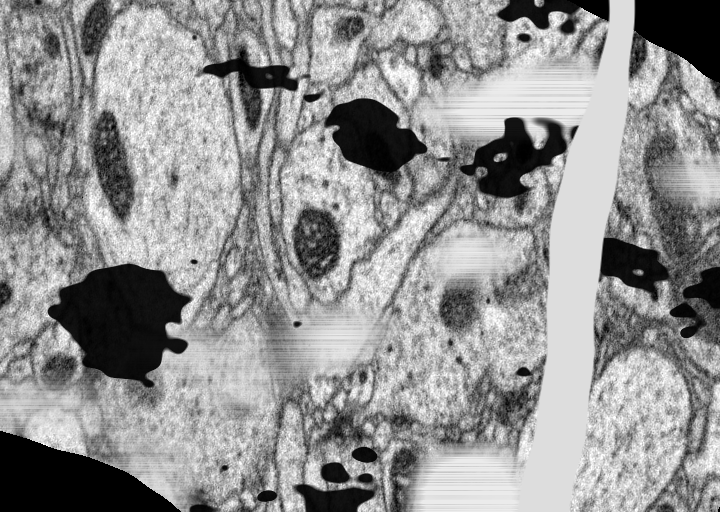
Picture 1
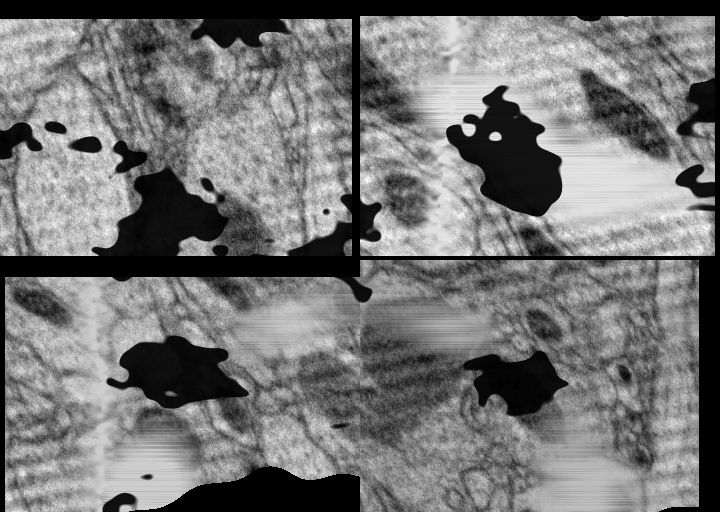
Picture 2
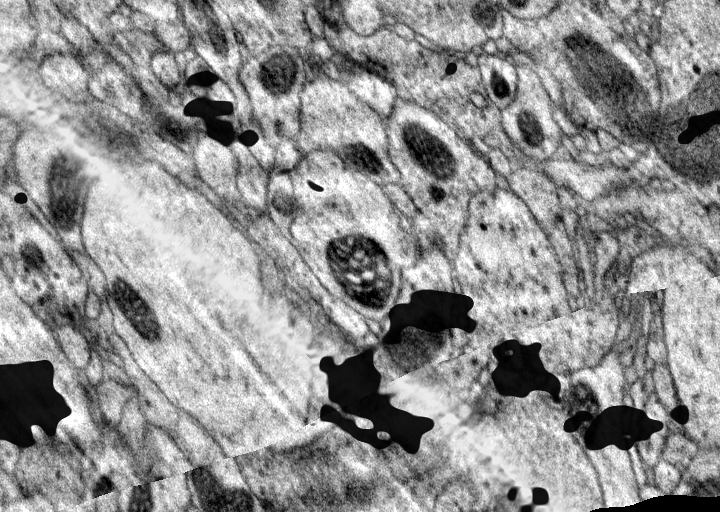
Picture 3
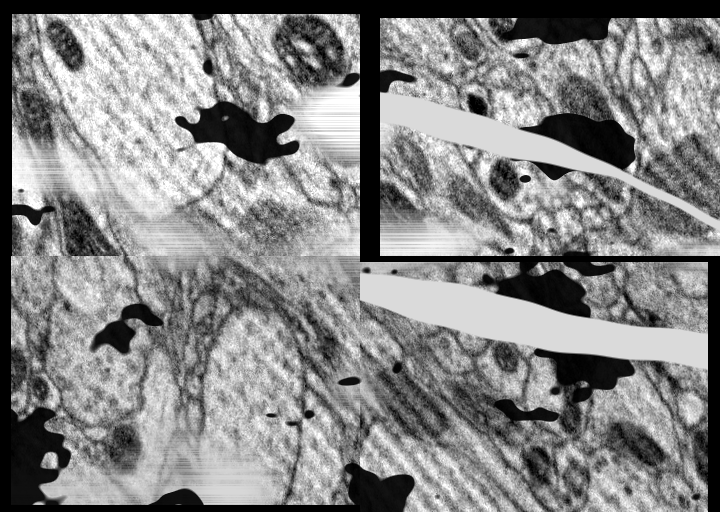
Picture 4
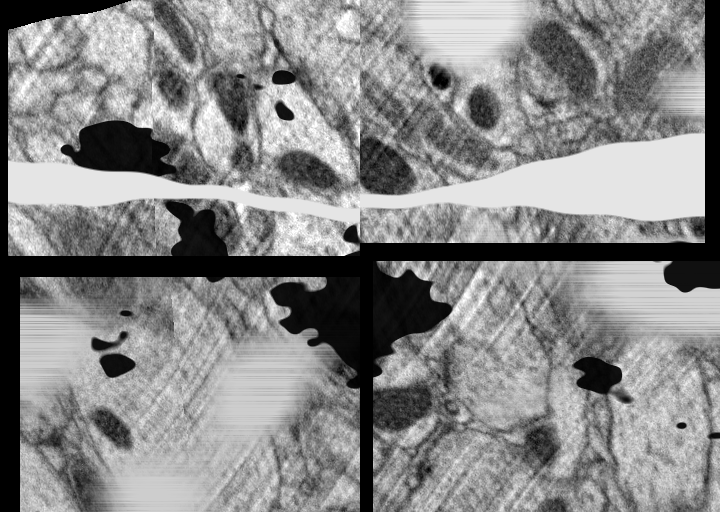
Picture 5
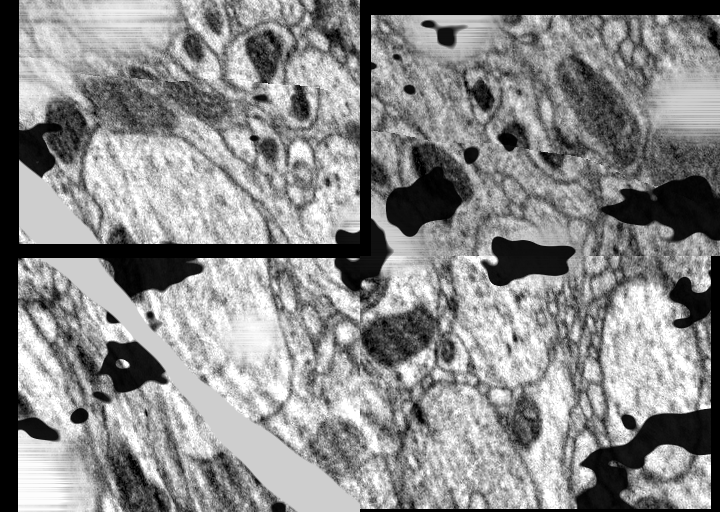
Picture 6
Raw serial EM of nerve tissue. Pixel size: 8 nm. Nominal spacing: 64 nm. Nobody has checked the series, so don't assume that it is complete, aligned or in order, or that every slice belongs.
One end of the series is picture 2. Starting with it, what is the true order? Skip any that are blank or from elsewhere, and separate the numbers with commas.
2, 1, 3, 6, 4, 5

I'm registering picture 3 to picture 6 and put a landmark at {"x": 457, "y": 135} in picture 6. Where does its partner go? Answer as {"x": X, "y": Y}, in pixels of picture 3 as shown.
{"x": 478, "y": 121}

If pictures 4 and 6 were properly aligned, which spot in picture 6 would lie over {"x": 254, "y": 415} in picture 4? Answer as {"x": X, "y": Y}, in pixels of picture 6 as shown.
{"x": 655, "y": 396}

